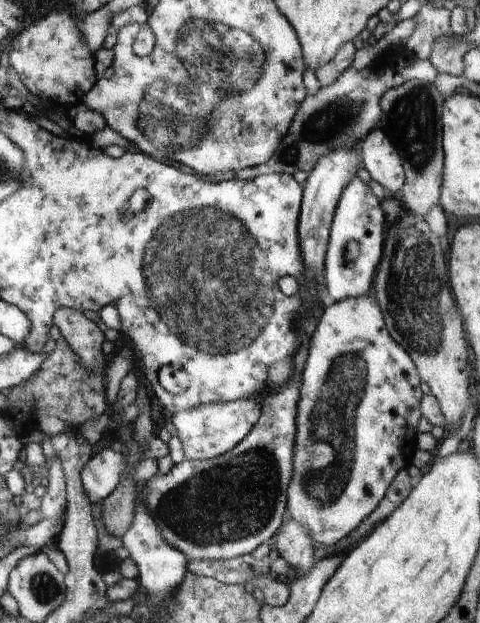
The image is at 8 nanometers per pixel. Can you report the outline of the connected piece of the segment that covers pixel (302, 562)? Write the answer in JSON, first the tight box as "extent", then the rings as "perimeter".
{"extent":[276,518,316,576],"perimeter":[[[294,518],[290,519],[282,532],[276,535],[276,551],[297,571],[297,576],[314,567],[316,547],[309,531]]]}

